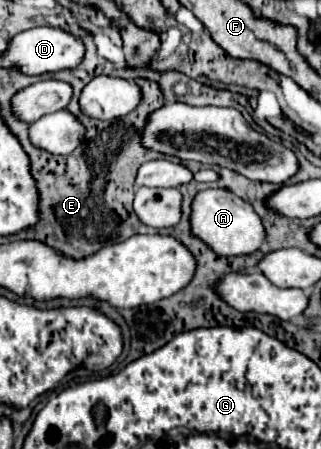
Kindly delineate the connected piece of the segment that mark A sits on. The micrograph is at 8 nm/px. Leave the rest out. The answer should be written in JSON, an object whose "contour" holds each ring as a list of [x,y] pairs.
{"contour":[[[203,190],[193,200],[191,230],[207,246],[221,256],[249,256],[255,254],[267,240],[265,226],[253,206],[229,190]]]}

